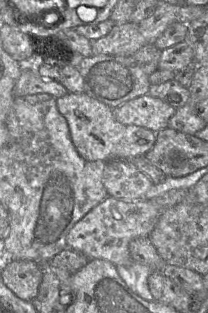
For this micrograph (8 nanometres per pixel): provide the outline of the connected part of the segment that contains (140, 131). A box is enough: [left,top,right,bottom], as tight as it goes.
[56,93,156,161]

